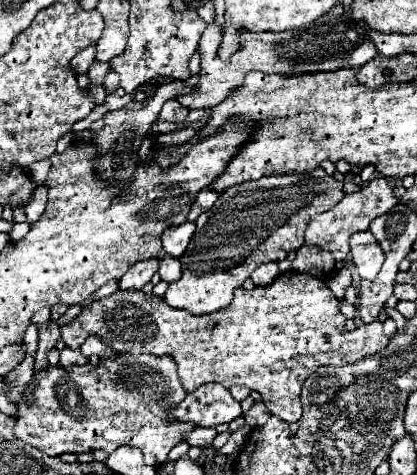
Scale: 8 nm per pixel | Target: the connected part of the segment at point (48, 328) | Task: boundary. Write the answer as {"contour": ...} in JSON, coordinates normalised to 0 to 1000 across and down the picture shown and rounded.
{"contour":[[[115,676],[106,684],[91,684],[91,739],[86,739],[86,785],[96,785],[115,768],[115,739],[129,735],[134,718],[144,714],[144,688],[134,676]]]}

